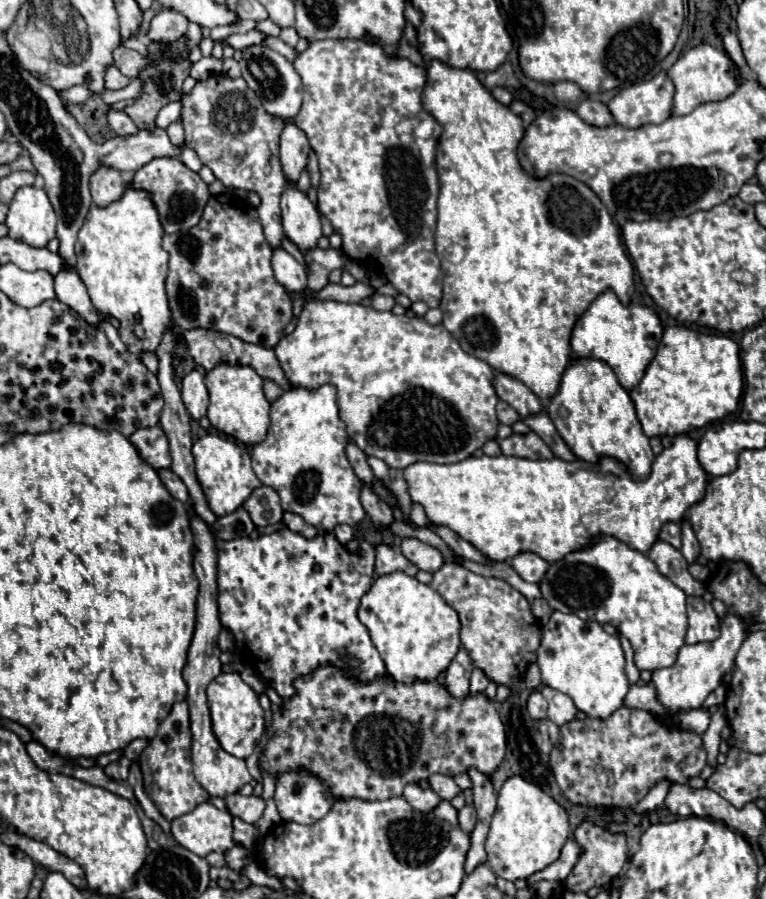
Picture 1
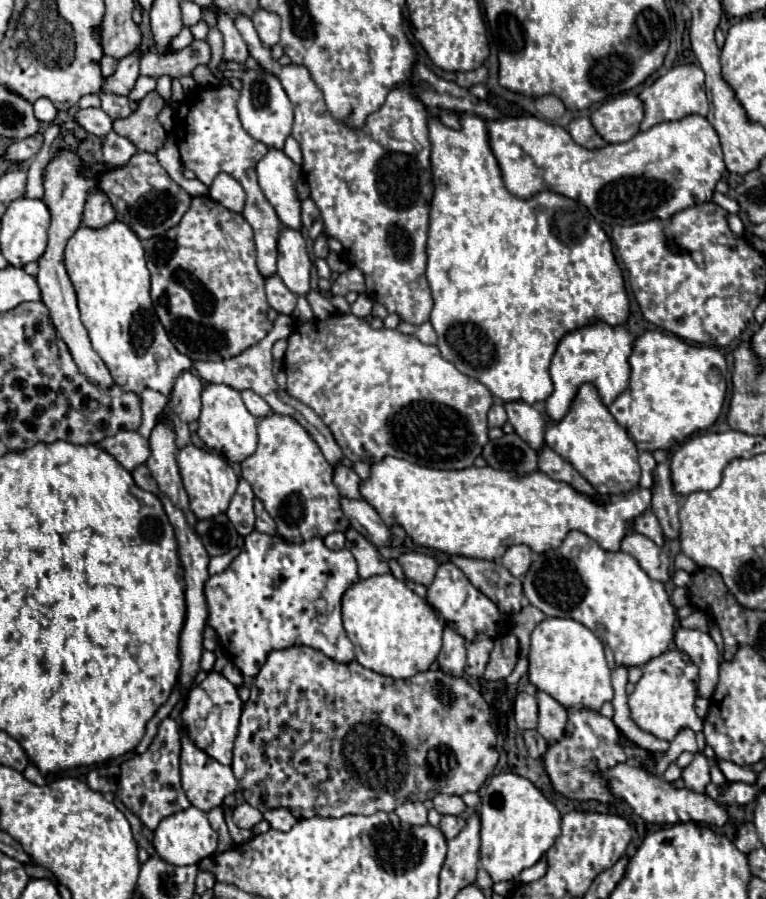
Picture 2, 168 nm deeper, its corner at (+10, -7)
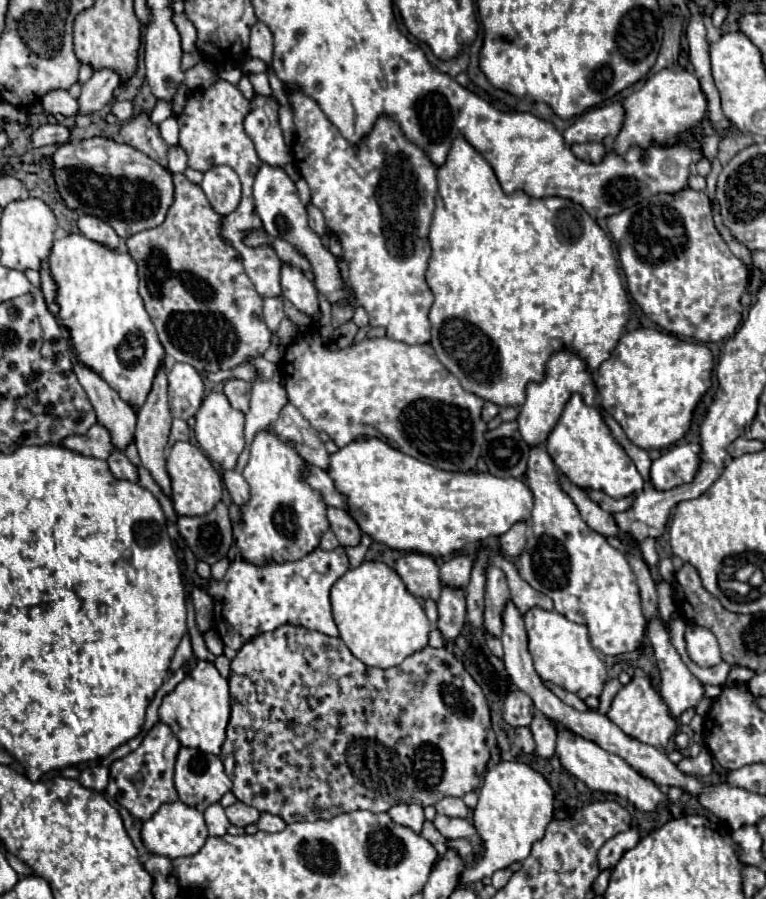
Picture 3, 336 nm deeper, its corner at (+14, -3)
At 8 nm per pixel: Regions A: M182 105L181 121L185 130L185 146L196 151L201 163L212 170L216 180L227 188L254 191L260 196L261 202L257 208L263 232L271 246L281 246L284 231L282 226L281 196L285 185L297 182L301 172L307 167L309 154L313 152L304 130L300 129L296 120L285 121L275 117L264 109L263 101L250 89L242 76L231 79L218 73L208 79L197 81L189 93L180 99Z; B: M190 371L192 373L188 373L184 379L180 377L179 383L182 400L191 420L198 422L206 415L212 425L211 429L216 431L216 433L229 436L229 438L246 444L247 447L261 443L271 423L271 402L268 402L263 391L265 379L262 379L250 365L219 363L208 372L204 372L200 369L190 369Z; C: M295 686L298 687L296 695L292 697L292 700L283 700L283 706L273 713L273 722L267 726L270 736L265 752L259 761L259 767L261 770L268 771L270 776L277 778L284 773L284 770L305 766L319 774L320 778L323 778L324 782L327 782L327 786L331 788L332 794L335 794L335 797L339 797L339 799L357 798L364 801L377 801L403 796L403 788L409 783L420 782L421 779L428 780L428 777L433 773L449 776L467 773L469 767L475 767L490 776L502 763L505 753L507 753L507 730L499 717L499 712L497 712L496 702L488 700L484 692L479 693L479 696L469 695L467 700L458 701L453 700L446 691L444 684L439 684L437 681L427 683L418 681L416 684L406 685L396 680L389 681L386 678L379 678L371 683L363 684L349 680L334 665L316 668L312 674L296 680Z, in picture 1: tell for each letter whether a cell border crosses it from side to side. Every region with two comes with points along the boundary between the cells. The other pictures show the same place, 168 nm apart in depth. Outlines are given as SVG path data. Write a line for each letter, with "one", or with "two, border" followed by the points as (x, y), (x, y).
A: two, border (285, 122), (279, 137), (279, 161), (283, 174), (289, 181)
B: two, border (204, 372), (204, 384), (208, 393), (207, 415)
C: one

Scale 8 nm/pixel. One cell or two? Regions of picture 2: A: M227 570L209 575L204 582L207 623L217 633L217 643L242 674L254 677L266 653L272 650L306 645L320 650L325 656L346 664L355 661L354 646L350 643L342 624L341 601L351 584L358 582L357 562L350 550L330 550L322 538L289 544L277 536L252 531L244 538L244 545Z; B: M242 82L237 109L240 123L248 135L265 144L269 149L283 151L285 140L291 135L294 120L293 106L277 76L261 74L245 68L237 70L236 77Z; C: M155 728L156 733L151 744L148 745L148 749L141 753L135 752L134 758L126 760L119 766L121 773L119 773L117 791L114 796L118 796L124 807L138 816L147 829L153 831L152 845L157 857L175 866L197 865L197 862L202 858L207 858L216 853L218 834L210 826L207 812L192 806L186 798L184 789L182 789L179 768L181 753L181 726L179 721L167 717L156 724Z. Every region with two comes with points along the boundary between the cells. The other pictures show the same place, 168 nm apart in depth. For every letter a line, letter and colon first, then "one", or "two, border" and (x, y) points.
A: one
B: one
C: two, border (190, 804), (184, 809), (167, 815), (154, 831)

